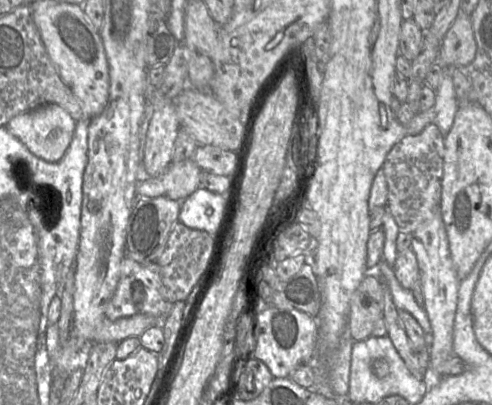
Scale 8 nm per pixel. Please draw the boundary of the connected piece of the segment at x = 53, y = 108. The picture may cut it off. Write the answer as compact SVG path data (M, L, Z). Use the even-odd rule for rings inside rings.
M50 103L13 117L6 128L35 156L47 162L58 162L63 158L72 141L76 121L61 106Z

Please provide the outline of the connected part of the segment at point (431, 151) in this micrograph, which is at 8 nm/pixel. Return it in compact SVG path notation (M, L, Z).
M435 123L419 134L404 136L393 145L383 163L387 182L387 205L399 230L412 233L439 211L443 176L444 135Z

